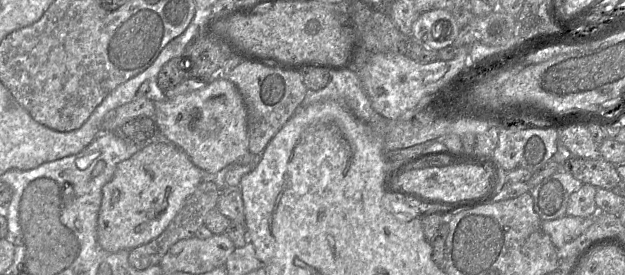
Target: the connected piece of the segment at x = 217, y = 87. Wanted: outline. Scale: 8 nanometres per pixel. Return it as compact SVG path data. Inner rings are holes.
M216 76L200 90L154 101L158 133L183 150L208 174L217 174L248 151L247 108L237 87L226 76Z

